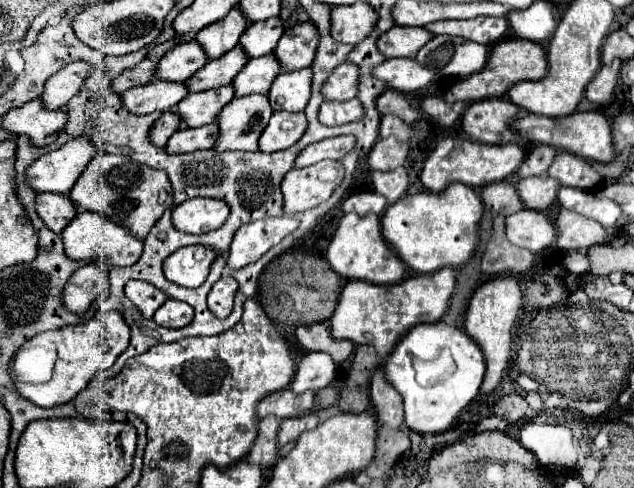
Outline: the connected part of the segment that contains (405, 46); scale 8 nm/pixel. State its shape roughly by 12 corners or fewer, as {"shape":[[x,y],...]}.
{"shape":[[394,25],[378,39],[386,57],[414,57],[434,33]]}

